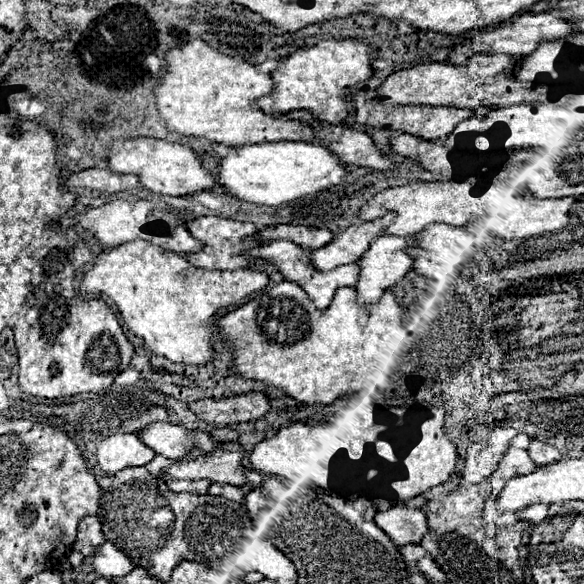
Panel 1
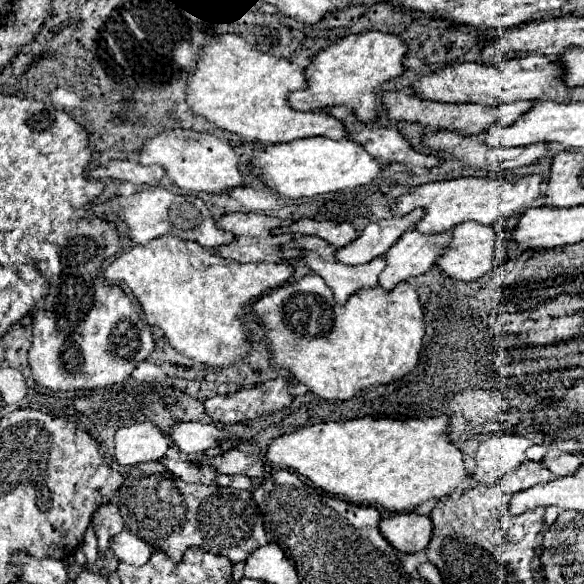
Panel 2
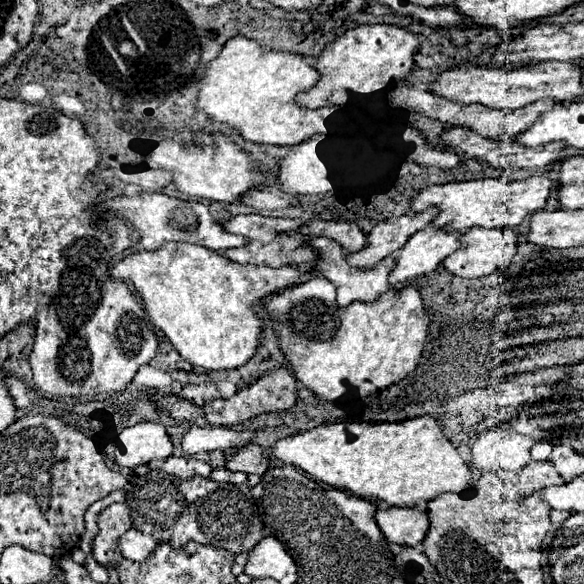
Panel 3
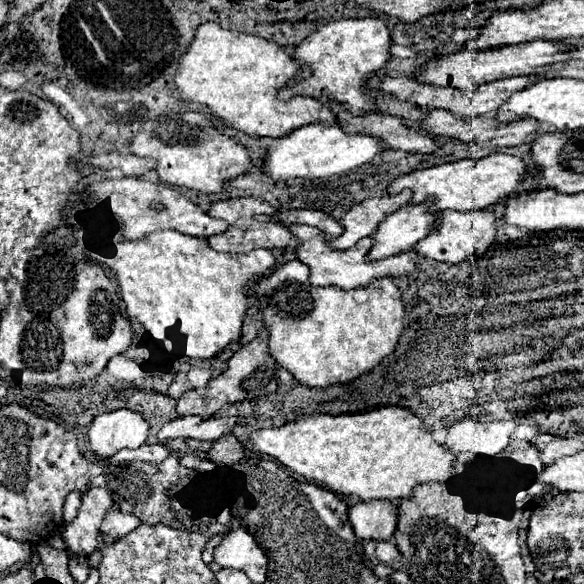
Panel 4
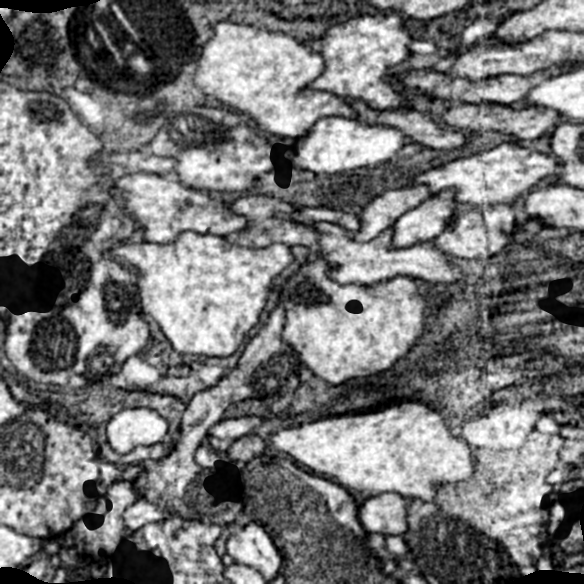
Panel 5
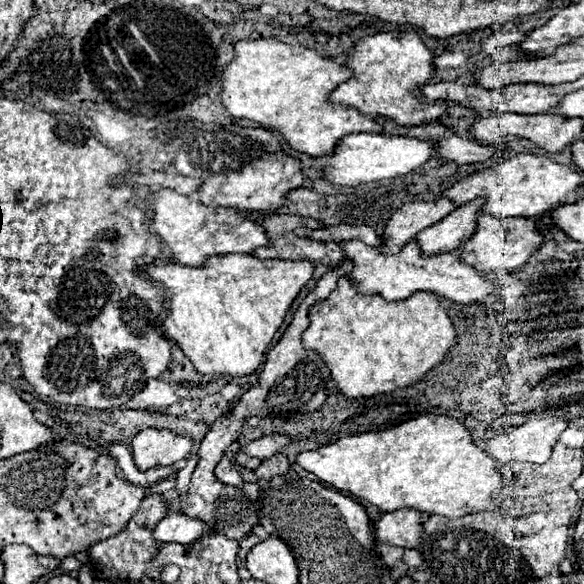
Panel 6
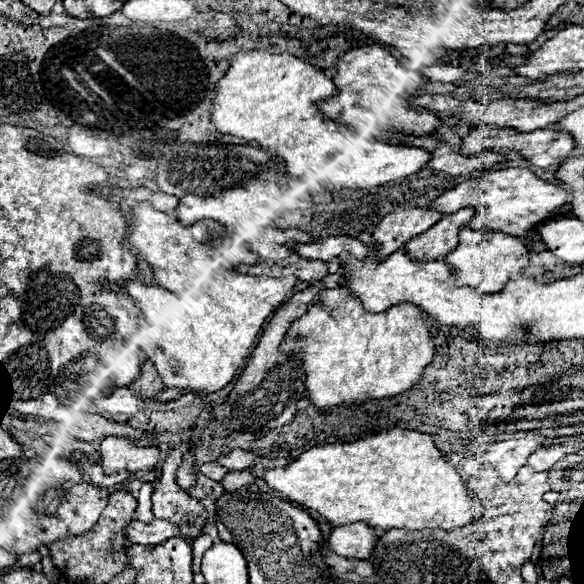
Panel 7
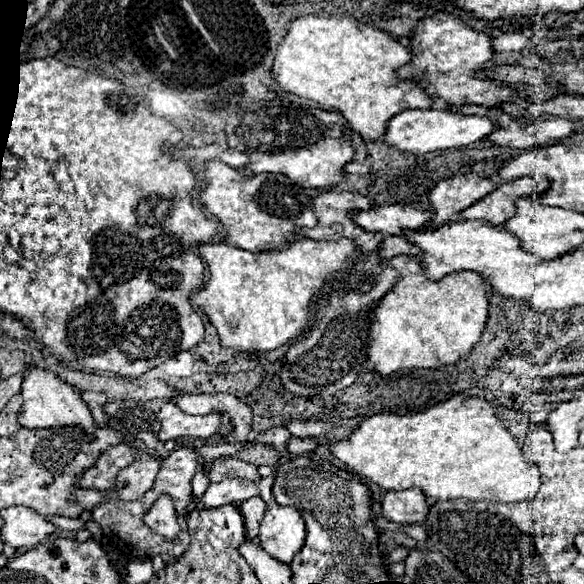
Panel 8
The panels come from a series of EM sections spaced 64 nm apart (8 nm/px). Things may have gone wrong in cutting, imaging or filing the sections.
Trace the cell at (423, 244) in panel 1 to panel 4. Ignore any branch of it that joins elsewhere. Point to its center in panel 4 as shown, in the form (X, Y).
(457, 235)

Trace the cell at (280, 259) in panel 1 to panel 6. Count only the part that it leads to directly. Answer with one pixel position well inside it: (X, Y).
(398, 277)

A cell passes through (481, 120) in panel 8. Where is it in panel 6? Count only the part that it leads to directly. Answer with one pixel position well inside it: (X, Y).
(360, 158)

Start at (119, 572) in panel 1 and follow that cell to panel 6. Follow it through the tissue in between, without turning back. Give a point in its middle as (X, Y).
(175, 528)

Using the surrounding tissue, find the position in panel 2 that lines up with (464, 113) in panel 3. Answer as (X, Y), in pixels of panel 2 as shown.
(459, 112)

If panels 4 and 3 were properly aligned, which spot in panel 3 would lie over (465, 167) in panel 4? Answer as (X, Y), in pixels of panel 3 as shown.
(499, 185)

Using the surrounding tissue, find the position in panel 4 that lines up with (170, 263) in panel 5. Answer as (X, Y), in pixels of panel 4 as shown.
(157, 265)

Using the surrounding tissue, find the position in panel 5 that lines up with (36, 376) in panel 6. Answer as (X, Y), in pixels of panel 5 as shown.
(16, 355)

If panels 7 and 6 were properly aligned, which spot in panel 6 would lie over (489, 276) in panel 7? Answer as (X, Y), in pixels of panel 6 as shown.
(512, 257)

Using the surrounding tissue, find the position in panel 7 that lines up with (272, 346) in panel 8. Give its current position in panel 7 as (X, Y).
(217, 386)

